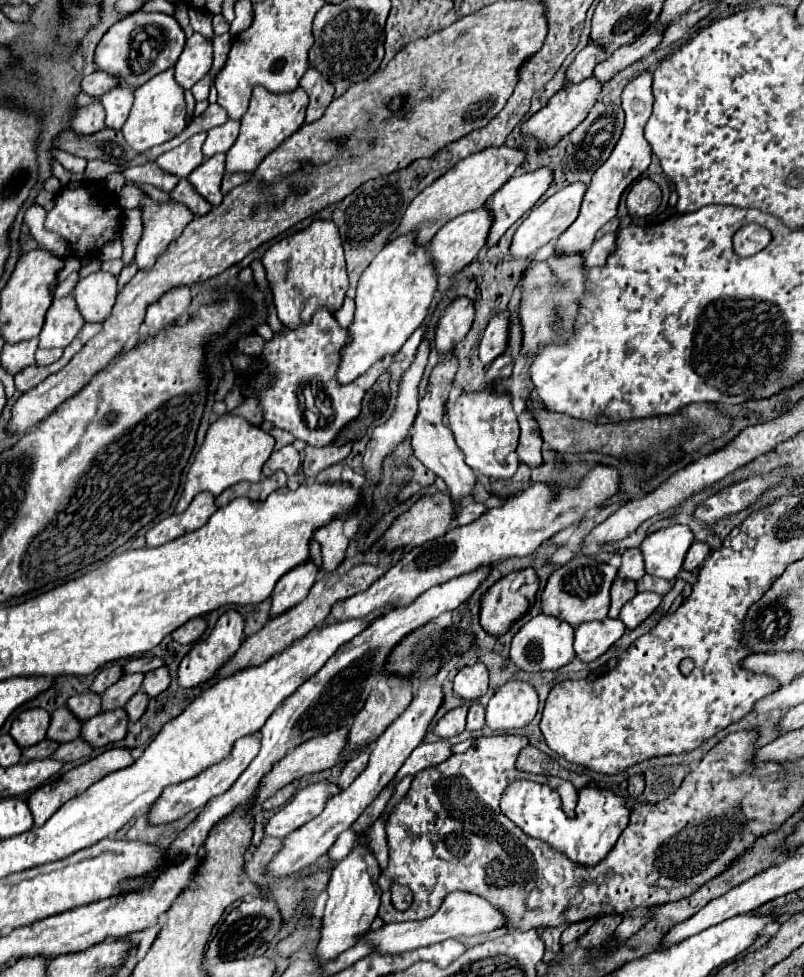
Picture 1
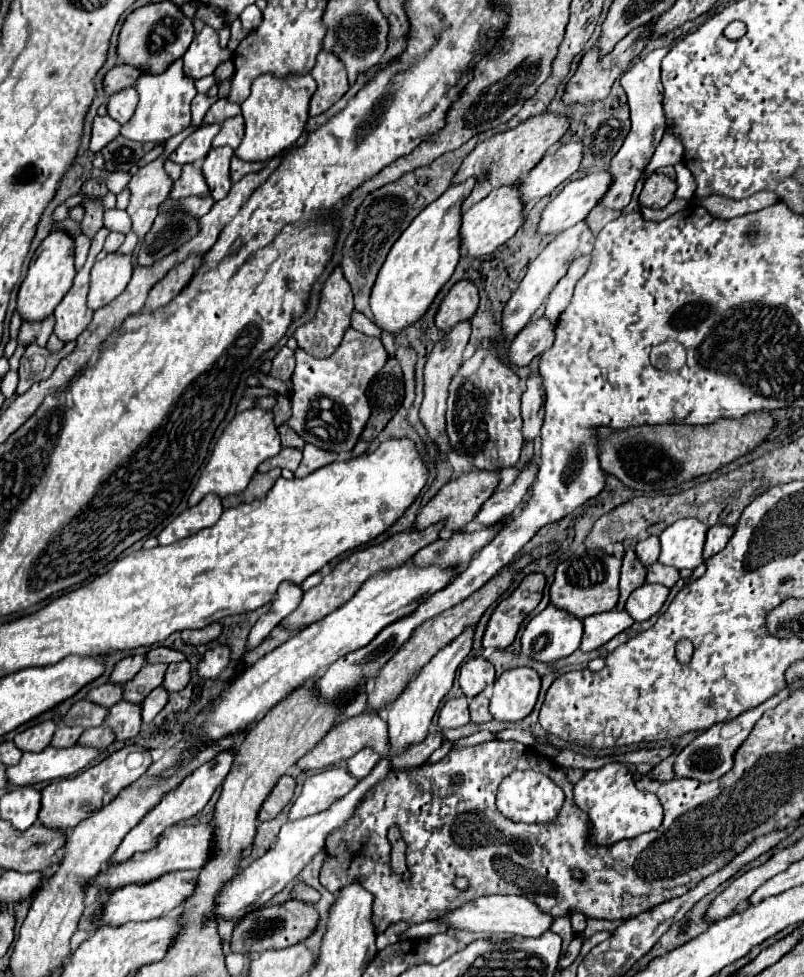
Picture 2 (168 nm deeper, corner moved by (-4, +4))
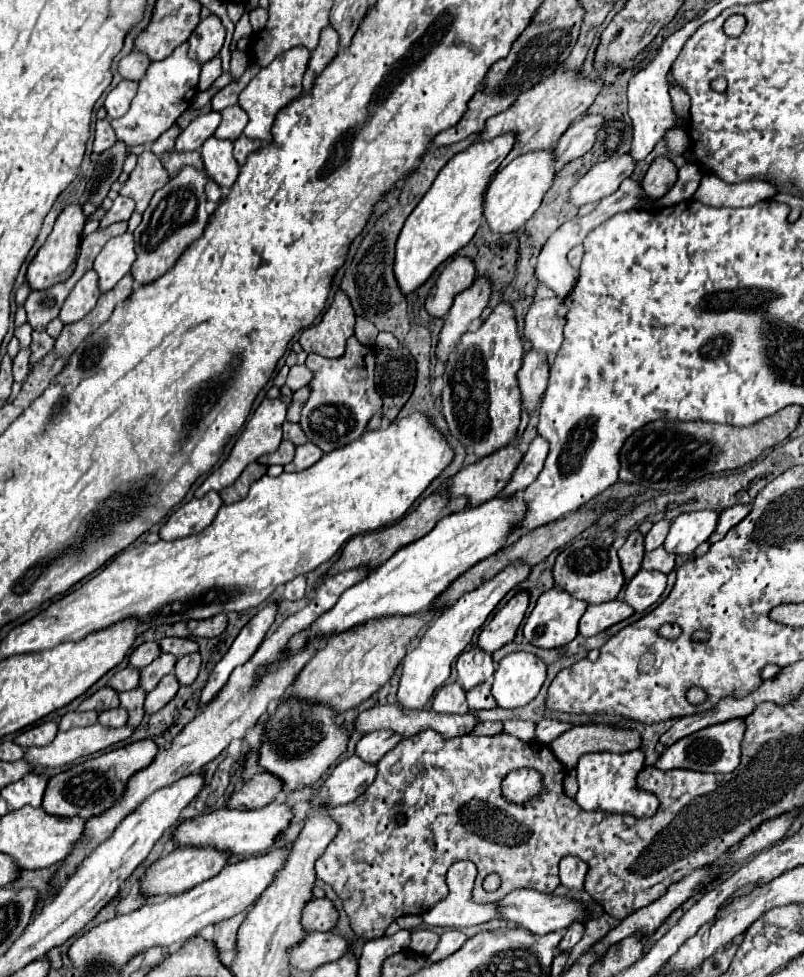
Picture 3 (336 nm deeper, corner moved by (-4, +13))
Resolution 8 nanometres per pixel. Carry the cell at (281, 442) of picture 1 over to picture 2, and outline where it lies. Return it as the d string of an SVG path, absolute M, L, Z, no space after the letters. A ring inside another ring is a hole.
M284 424L284 426L280 426L278 430L280 430L282 446L292 446L292 448L298 448L298 450L304 448L304 440L302 440L302 438L292 430L292 428L288 428L288 426Z

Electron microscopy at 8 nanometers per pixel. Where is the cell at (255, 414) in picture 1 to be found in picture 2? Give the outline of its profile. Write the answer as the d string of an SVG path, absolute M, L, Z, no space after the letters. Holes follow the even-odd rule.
M282 394L276 396L276 404L272 408L272 414L276 418L276 426L284 424L290 418L290 400L288 400L288 396L282 396Z

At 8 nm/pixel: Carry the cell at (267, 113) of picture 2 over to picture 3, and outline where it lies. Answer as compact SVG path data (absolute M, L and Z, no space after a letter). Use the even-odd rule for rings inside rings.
M294 47L280 57L276 57L268 67L260 69L260 73L246 85L246 89L240 93L240 107L248 113L250 121L244 129L244 135L250 139L260 139L264 143L272 141L272 125L276 119L276 113L288 105L292 99L296 99L302 93L302 75L308 67L310 51L306 47Z

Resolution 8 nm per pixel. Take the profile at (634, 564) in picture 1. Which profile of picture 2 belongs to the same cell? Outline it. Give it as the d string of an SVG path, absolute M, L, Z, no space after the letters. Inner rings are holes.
M650 536L642 542L636 544L636 554L638 554L638 560L642 562L642 566L650 566L658 560L658 554L660 554L660 542L658 542L658 536Z

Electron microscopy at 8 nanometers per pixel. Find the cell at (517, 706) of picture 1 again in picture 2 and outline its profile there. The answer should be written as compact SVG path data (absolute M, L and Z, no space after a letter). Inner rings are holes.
M532 668L506 670L494 682L494 694L490 698L490 714L500 722L518 722L526 718L540 690L540 678Z

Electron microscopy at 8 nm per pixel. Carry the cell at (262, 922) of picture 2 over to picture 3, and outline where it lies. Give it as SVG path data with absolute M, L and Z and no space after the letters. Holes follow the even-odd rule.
M312 899L302 911L302 925L308 933L332 931L338 921L338 911L330 899Z

